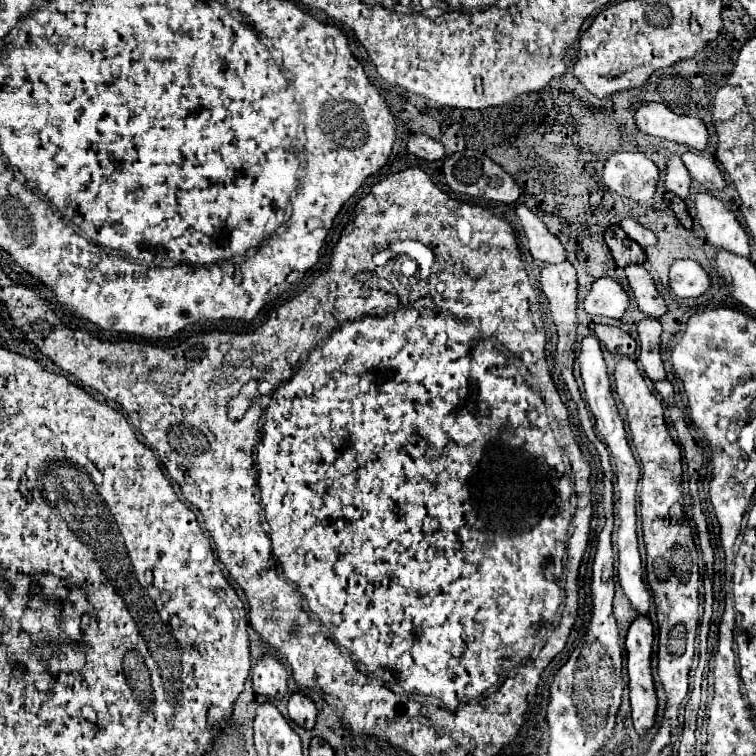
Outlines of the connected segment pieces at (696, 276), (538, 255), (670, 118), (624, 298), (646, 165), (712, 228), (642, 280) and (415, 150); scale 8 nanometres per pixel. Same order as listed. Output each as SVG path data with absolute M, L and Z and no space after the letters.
M677 260L669 272L671 290L681 298L697 298L711 286L709 274L695 260Z
M523 204L517 206L515 214L527 234L529 252L535 260L541 260L545 264L559 264L565 260L563 244L547 230L547 226L527 206Z
M657 102L641 106L635 114L635 122L639 130L645 134L673 140L699 152L705 150L709 142L709 132L703 120L695 116L679 116L671 112L667 106Z
M599 278L583 302L587 314L621 322L629 310L629 294L611 278Z
M615 152L607 158L603 180L609 190L631 200L651 200L659 182L659 168L645 154Z
M695 194L695 208L699 222L707 232L707 240L715 248L749 258L749 236L721 200L711 194Z
M631 264L625 268L625 272L627 272L627 280L633 288L635 300L639 304L639 310L653 318L661 318L663 314L667 314L667 304L665 304L663 296L659 294L649 272L645 272L645 268L641 264Z
M415 134L409 138L409 144L407 144L409 152L423 158L423 160L441 160L445 158L445 148L441 142L433 140L431 136L423 136L423 134Z

